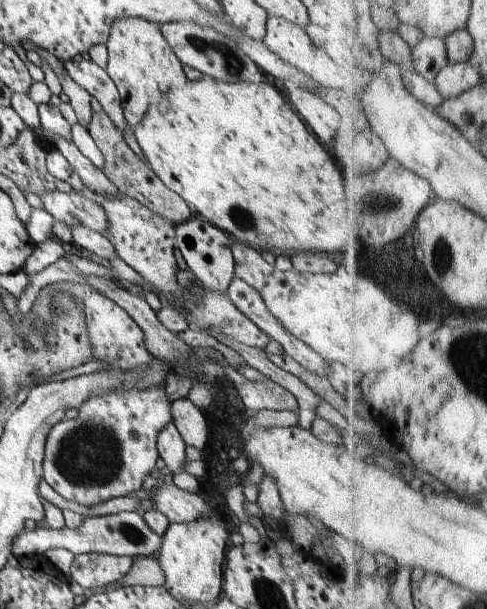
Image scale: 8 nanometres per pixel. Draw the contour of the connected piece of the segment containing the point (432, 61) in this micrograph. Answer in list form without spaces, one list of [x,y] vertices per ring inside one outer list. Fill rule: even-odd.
[[[427,36],[418,47],[415,47],[415,58],[416,69],[428,76],[430,81],[437,82],[441,71],[452,64],[447,38]]]

